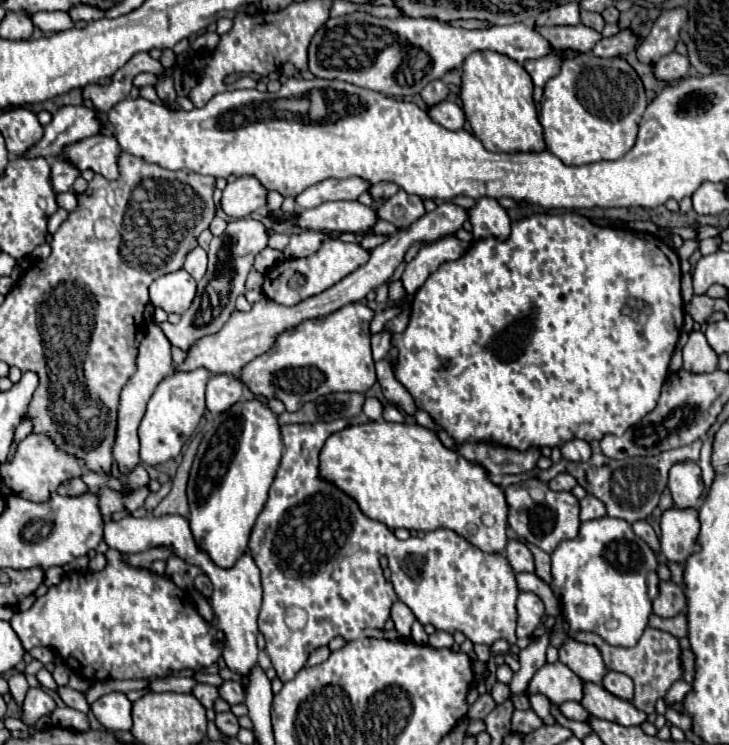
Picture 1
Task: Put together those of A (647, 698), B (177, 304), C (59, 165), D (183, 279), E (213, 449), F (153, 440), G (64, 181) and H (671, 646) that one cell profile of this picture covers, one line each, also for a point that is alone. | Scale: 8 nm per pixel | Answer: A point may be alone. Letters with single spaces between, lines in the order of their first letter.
A H
B D
C G
E
F

